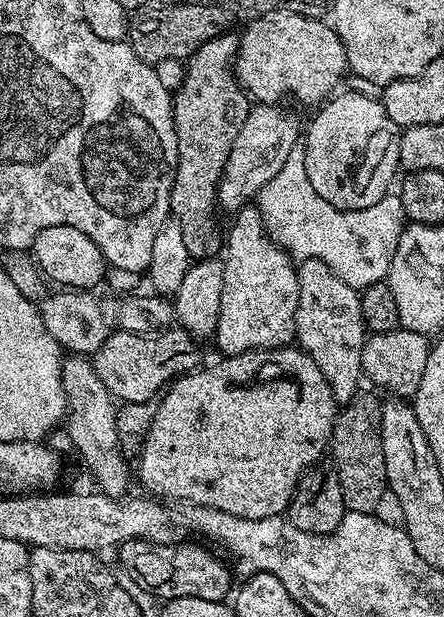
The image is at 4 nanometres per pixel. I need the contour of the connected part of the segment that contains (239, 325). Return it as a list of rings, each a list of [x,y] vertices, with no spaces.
[[[248,205],[237,212],[235,224],[225,235],[225,254],[222,256],[225,281],[221,285],[221,313],[213,342],[223,350],[224,356],[240,355],[256,349],[286,347],[295,339],[295,314],[299,300],[299,273],[290,255],[274,243],[263,228],[258,210]]]

